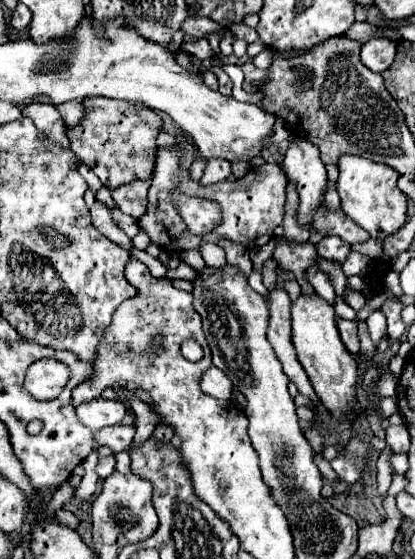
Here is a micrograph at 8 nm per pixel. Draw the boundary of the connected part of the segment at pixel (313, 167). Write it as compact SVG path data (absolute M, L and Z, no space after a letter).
M292 139L284 155L284 171L296 181L300 195L298 219L308 229L312 227L312 213L322 201L326 189L326 169L320 159L318 147L310 145L306 139Z

